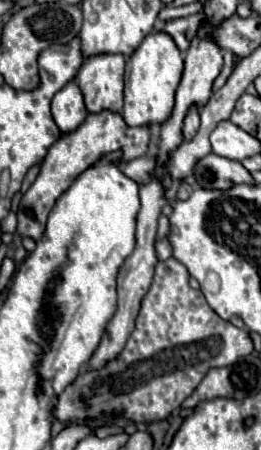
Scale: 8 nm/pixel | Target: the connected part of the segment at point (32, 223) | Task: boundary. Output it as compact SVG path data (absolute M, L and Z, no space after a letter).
M101 111L97 115L87 115L85 123L73 131L63 135L57 143L49 147L49 153L45 155L45 161L41 163L41 171L33 185L27 189L27 193L21 199L21 207L17 211L17 235L37 239L41 233L45 233L47 215L53 209L55 201L69 189L69 185L87 169L91 167L101 155L113 153L117 149L123 149L123 161L137 159L147 153L149 147L149 127L127 127L123 117L113 111Z

